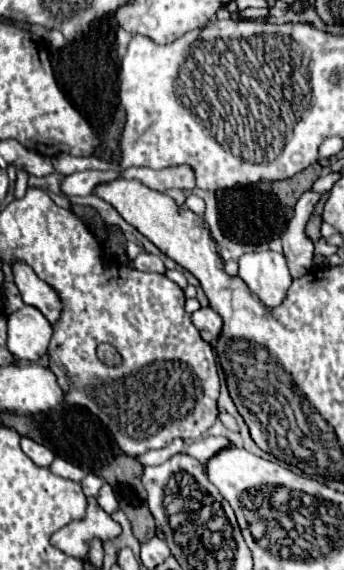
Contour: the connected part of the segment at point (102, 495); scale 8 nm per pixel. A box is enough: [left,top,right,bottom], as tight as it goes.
[98,483,118,515]

